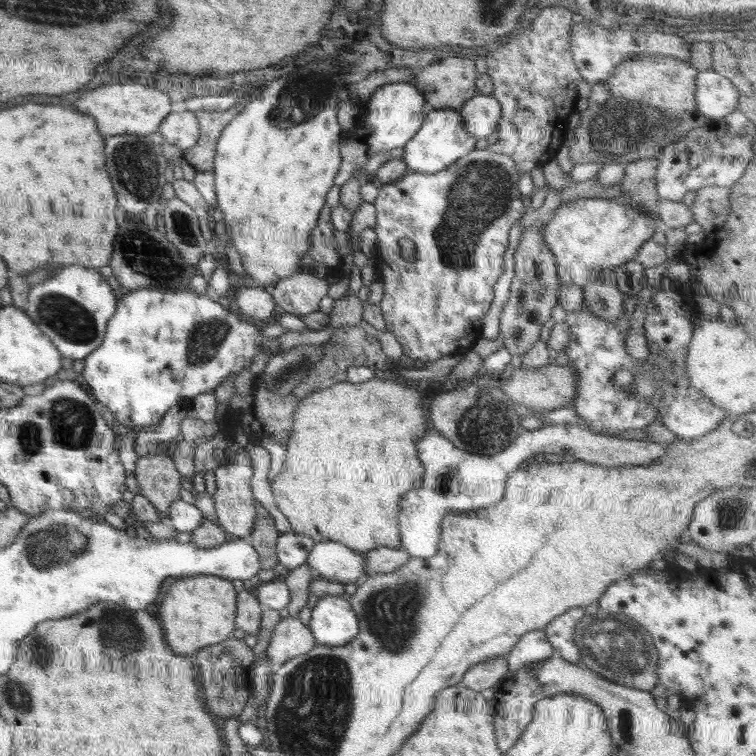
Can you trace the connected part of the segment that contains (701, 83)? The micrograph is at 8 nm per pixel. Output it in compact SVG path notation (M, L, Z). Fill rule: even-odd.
M710 68L697 74L695 110L712 121L728 117L738 106L738 89L726 77Z

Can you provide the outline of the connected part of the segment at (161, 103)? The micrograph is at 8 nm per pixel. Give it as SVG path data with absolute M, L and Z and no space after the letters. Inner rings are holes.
M110 84L110 86L100 86L100 88L84 94L76 102L76 110L84 112L84 114L88 112L90 116L94 116L102 136L116 136L124 133L153 136L164 118L170 114L170 100L164 92L150 88L150 86Z

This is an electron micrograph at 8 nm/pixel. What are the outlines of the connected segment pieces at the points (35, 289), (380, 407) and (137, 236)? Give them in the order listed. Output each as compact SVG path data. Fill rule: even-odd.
M85 266L62 268L52 278L35 284L27 294L26 314L52 341L64 358L83 360L102 344L108 321L117 307L117 298L98 269Z
M378 376L376 379L368 380L359 384L342 382L314 392L303 398L299 406L294 409L293 425L290 431L288 442L286 443L286 454L280 472L272 478L272 493L280 512L286 516L290 522L292 530L298 534L305 534L314 540L315 543L334 541L344 544L352 550L369 551L382 546L388 548L399 548L401 546L401 536L399 533L398 514L400 503L404 494L416 489L424 474L423 464L417 457L417 442L429 430L428 407L422 397L422 392L414 388L411 382L394 380L385 376Z
M118 210L116 216L118 216L118 234L114 240L109 265L122 289L130 291L144 287L162 290L192 289L190 278L198 273L197 264L184 262L176 247L167 241L164 233L160 233L158 229L148 229L142 215L128 216L124 210Z

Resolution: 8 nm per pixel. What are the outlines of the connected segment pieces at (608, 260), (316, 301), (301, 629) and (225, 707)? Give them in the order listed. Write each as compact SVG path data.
M630 197L575 199L562 202L548 215L548 222L543 226L543 241L554 255L560 284L584 287L593 272L601 268L611 270L634 259L658 226L662 226L661 220L654 217L652 210L639 210Z
M298 272L279 280L270 291L279 311L300 317L320 310L320 300L326 296L328 287L327 279Z
M296 616L283 618L278 624L267 647L267 658L276 665L307 653L316 646L316 640L309 628Z
M230 636L187 657L196 665L198 685L202 688L202 697L208 711L220 721L242 714L248 696L252 693L251 669L255 664L252 648L243 639Z

